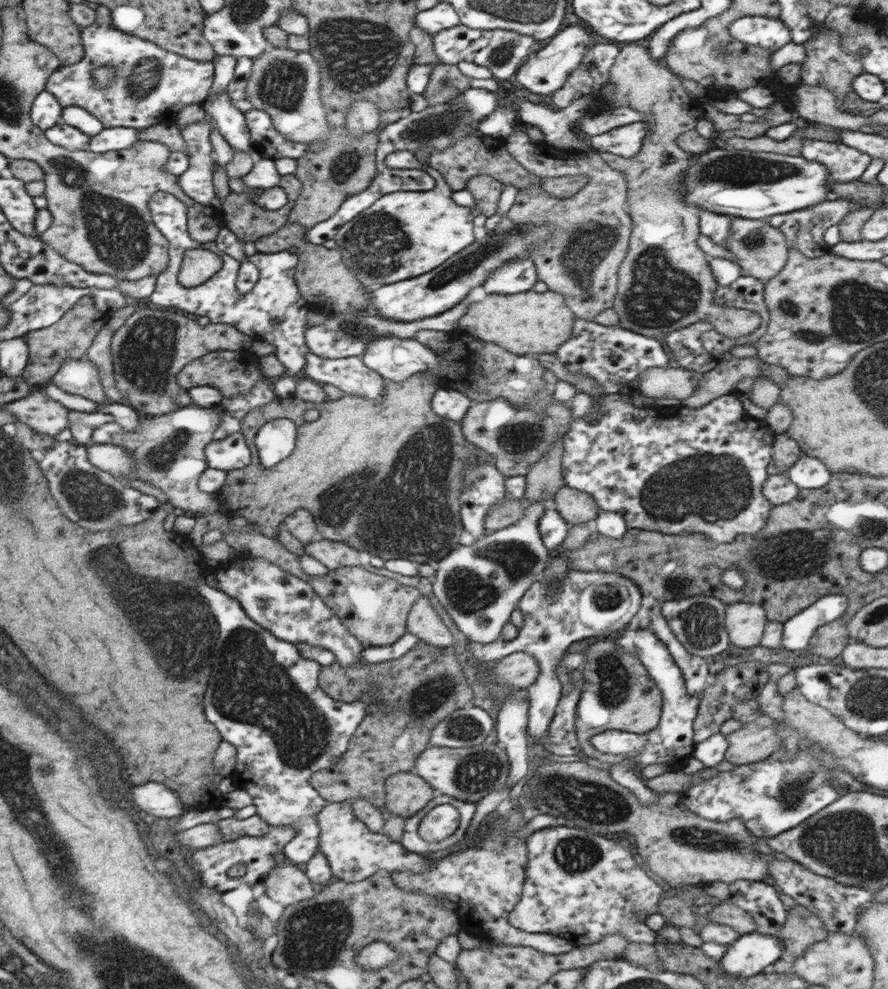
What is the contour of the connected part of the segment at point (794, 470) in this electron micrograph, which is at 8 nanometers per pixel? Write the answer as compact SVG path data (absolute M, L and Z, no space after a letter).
M802 455L788 469L786 475L801 490L819 489L826 486L832 474L820 459Z

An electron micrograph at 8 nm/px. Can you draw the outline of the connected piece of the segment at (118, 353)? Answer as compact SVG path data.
M142 308L129 316L126 324L112 336L114 381L125 403L142 417L168 414L193 404L187 390L178 386L176 378L184 366L209 352L248 350L254 340L228 324L210 323L202 327L197 320L174 314L172 310Z

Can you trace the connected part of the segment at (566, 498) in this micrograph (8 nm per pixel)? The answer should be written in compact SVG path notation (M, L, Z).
M564 486L554 495L556 510L567 523L578 524L594 520L600 511L590 494Z

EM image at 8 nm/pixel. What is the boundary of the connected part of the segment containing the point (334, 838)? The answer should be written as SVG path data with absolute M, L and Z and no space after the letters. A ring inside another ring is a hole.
M328 802L318 814L318 825L320 825L320 836L318 836L318 849L326 855L331 874L334 878L346 882L358 882L364 880L378 870L387 872L401 872L408 870L414 873L424 873L429 864L426 856L410 852L401 846L400 842L392 841L384 833L372 832L352 812L352 802Z

